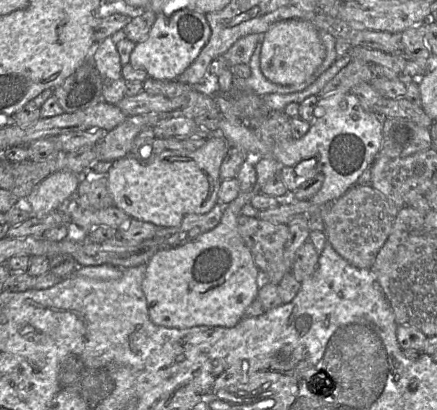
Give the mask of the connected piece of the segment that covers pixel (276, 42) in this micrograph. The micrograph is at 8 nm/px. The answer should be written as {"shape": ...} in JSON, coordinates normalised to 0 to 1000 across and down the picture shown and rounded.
{"shape":[[[659,46],[622,61],[597,90],[595,168],[622,202],[675,207],[700,198],[744,141],[730,73],[700,46]]]}

